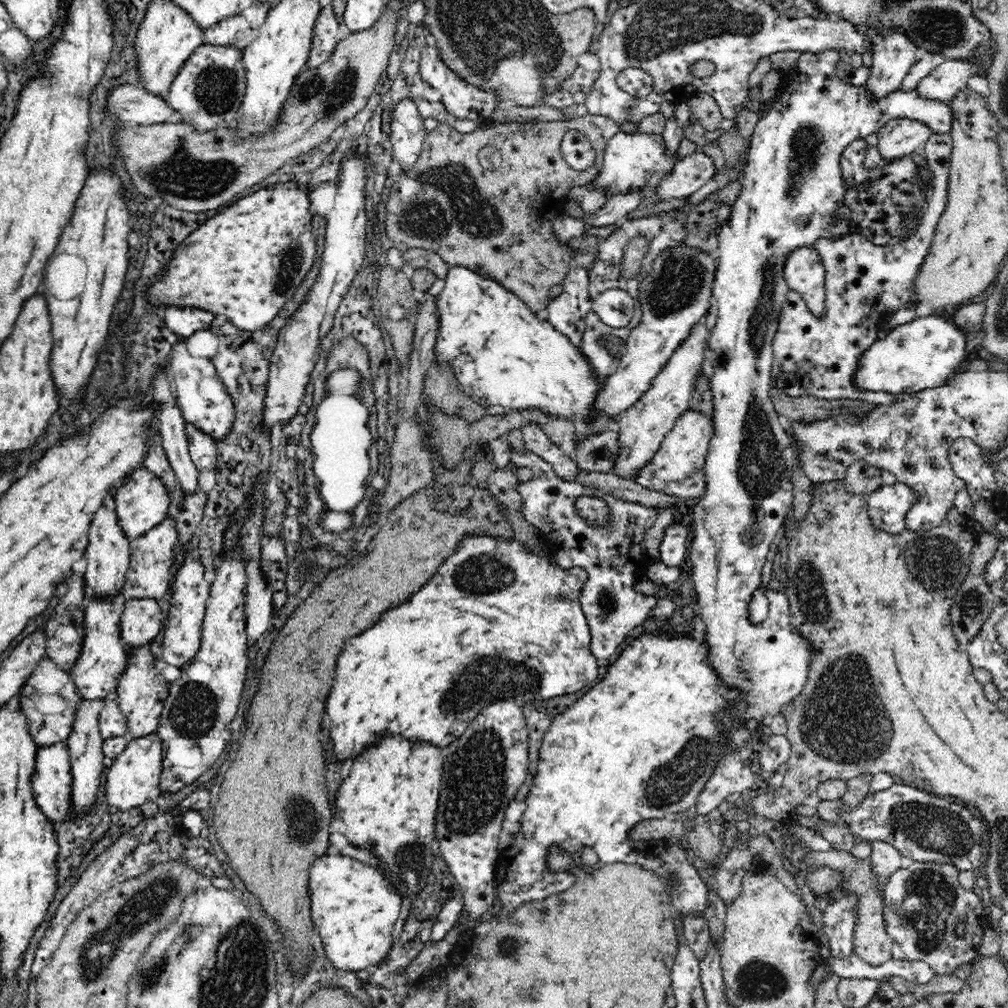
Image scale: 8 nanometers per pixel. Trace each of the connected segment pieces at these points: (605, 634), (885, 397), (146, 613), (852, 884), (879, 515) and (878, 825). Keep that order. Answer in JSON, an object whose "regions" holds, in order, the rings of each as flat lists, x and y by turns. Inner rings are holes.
{"regions":[[[511,449,511,462,516,467,524,469,530,468,533,476,526,482,521,482,518,487,518,492,521,496,521,509,524,518,539,530,540,540,544,546,544,550,555,558,555,563,563,569,572,567,580,567,587,573,586,582,583,584,579,594,579,602,582,610,585,612,589,621,589,629,592,640,590,650,598,660,610,660,618,646,624,642,624,638,630,634,632,628,636,628,650,617,650,610,656,605,656,597,648,596,636,591,634,588,634,578,636,576,636,560,645,559,644,536,646,532,654,526,656,522,657,509,645,507,638,503,626,502,624,499,614,497,610,493,602,492,598,489,590,488,578,481,565,481,561,479,555,472,552,466,545,460,542,460,537,454,525,450,525,452,513,452],[578,496,592,496,603,500,609,508,609,517,605,527,596,527,578,515,576,511,576,498]],[[932,133,924,142,921,153,926,156,928,168,933,173,933,188,928,192,925,200,924,214,920,216,920,226,914,234,901,242,888,245,874,244,873,241,860,233,851,232,846,236,832,238,819,237,812,246,818,252,825,268,825,304,822,316,816,316,798,295,788,292,782,313,779,314,779,326,773,340,773,361,771,366,771,382,774,387,784,391,788,396,813,396,822,400,836,400,839,398,860,399,871,404,889,405,903,398,904,393,888,394,874,392,873,389,864,389,856,385,856,373,861,368,861,357,869,348,882,338,882,326,896,311,905,305,908,300,908,289,915,276,918,276,919,265,922,264,938,221,944,214,947,204,947,181,949,180,949,162,953,149,953,140,950,133]],[[130,599,121,614,121,640,129,650,150,644,162,630,164,614,154,599]],[[832,847,830,850,813,850,802,858,802,862,810,862,810,866,830,866,830,868,836,868,838,872,844,874,842,876,844,882,840,886,846,886,850,892,858,894,856,896,858,902,854,906,854,912,856,913,853,939,854,954,874,967,892,959,893,940,884,926,884,900,882,895,880,895,880,877,874,871,872,860,869,858,859,860,849,850,834,849]],[[904,482,883,484,867,497,867,518,875,530,897,535,906,529,906,512,921,497]],[[895,784,888,790,872,792,858,806,840,808,840,818,859,840,888,843,894,852,915,861,954,864,959,871,982,866,984,824,963,804,936,797,908,785]]]}

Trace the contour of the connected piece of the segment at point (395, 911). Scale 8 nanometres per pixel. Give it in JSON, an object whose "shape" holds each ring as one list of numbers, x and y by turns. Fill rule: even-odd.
{"shape":[[326,854,312,863,310,892,314,926,337,969,357,973,386,960,392,946,392,932,402,910,402,896,390,888,390,880,386,880,377,867,354,857]]}

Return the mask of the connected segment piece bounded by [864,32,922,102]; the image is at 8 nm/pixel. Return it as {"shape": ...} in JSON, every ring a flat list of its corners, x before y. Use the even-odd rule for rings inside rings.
{"shape":[[865,32,865,35,872,37,874,52,864,89,867,100,878,102,902,87,902,80,922,51,906,36,874,36,874,32]]}

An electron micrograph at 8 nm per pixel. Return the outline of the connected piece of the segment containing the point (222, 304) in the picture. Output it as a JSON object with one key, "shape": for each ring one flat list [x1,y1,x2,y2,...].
{"shape":[[278,182,223,206,206,219,178,246,166,266,167,272,158,276,146,290,148,302,161,311,174,304,190,306,214,315,226,316,228,321,242,331,255,332,274,321,284,304,294,299,316,258,316,239,312,238,312,210,310,193,305,182]]}

